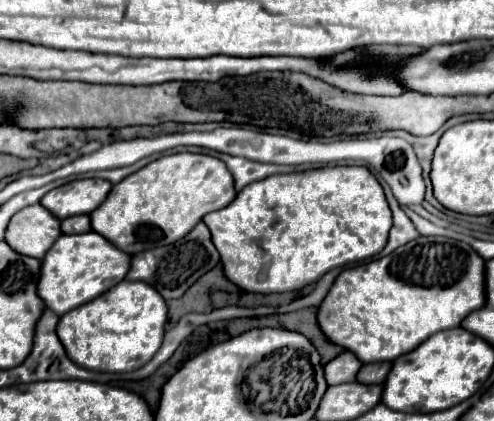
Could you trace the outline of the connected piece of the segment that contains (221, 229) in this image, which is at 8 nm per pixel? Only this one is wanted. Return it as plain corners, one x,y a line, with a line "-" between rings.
320,167
302,173
272,175
264,181
246,185
228,207
208,213
204,223
222,257
224,275
244,291
266,295
302,289
316,283
334,267
378,255
388,241
392,211
388,209
382,185
366,167

